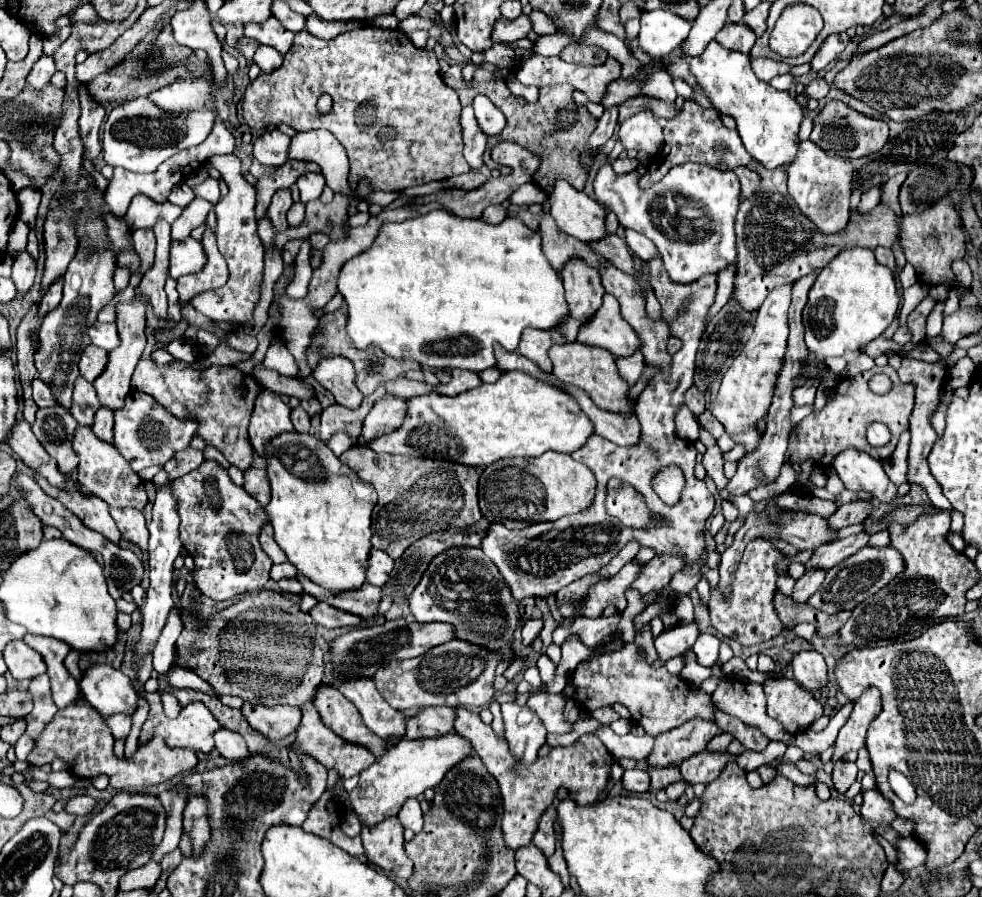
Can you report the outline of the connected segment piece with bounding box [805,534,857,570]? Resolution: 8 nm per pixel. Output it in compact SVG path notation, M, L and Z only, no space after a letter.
M855 534L853 536L847 536L843 540L835 540L835 542L829 542L829 544L823 544L819 548L815 548L811 560L805 564L805 568L811 568L811 566L817 566L817 568L833 568L835 564L839 564L841 560L853 556L857 552L857 542L855 542Z

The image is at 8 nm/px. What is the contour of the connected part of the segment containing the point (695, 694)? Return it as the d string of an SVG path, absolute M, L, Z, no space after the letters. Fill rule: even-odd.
M645 624L633 642L623 642L619 650L605 652L581 662L575 672L569 676L569 686L573 688L573 700L583 710L597 710L601 706L613 706L615 702L623 704L633 720L645 728L649 736L659 736L667 730L677 728L693 718L715 720L715 706L709 694L691 688L679 678L667 672L667 668L655 668L653 662L657 660L657 652L653 646L651 626ZM637 648L645 648L647 662L637 658Z

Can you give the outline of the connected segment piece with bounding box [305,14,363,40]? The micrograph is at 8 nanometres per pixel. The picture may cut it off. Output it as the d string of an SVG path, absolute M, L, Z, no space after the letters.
M315 14L307 16L307 20L305 20L305 30L309 34L313 34L315 38L321 38L321 40L331 40L337 34L343 34L347 30L355 30L359 26L363 26L363 22L357 22L357 20L349 20L349 22L337 22L337 20L335 22L327 22L327 20L321 20Z

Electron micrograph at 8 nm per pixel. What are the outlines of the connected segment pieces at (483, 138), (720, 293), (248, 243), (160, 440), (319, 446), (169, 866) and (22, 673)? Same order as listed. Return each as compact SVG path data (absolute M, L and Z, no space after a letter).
M463 108L461 112L461 126L463 126L463 156L467 160L467 164L477 170L483 166L483 152L487 148L487 140L489 136L479 128L477 118L473 114L473 108Z
M735 262L731 264L731 266L725 266L725 270L723 270L723 274L719 274L719 288L717 288L717 298L715 298L715 304L713 304L713 308L711 308L711 312L709 312L709 318L713 316L713 314L717 314L725 304L727 304L727 300L729 300L729 296L731 296L731 292L733 292L733 280L735 280Z
M213 156L207 162L207 168L217 168L221 178L229 186L229 194L219 200L215 206L217 212L217 240L219 252L227 260L229 266L229 282L223 288L201 292L193 296L189 302L195 310L205 316L215 316L215 322L229 322L233 330L241 330L255 312L255 306L261 298L261 284L263 284L263 244L257 236L257 222L255 222L255 188L243 178L241 162L237 156Z
M131 390L125 396L123 408L115 412L115 426L113 426L113 446L119 454L131 464L135 472L149 468L149 466L165 466L171 456L189 448L193 434L197 432L199 422L193 418L177 418L171 414L163 404L159 404L153 396L147 396L139 390Z
M283 432L265 444L267 478L271 484L271 502L265 512L275 530L275 542L283 548L289 562L307 578L315 580L331 592L345 592L359 588L365 582L363 568L371 550L371 514L377 504L377 492L371 484L359 480L359 476L347 468L333 450L311 434Z
M175 848L173 852L165 854L159 864L161 864L163 870L173 870L173 868L177 868L177 866L183 862L183 858L185 858L185 854L181 852L181 848Z
M15 640L7 644L3 654L5 654L5 664L15 680L31 680L39 674L45 674L43 658L35 650L27 648L23 640Z

